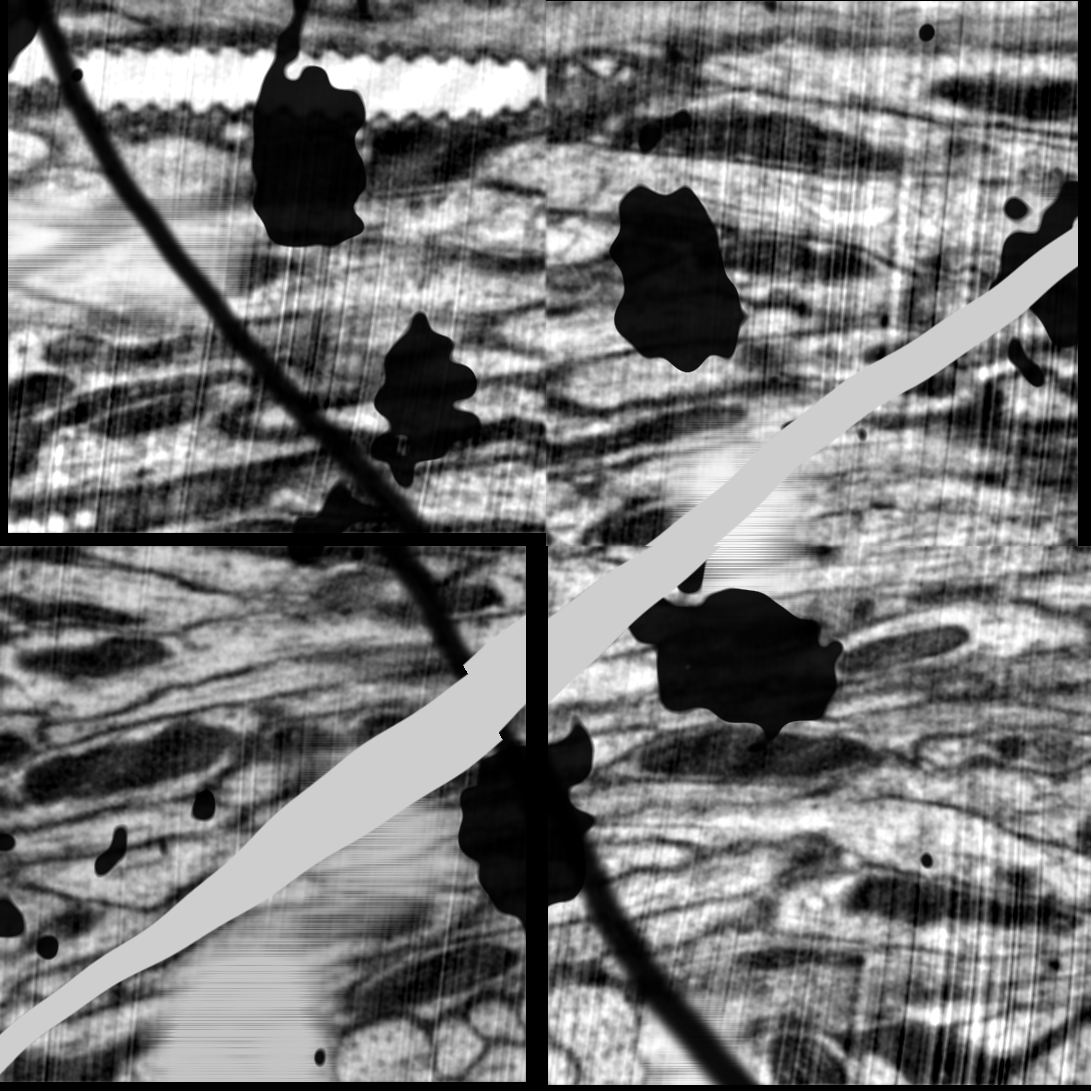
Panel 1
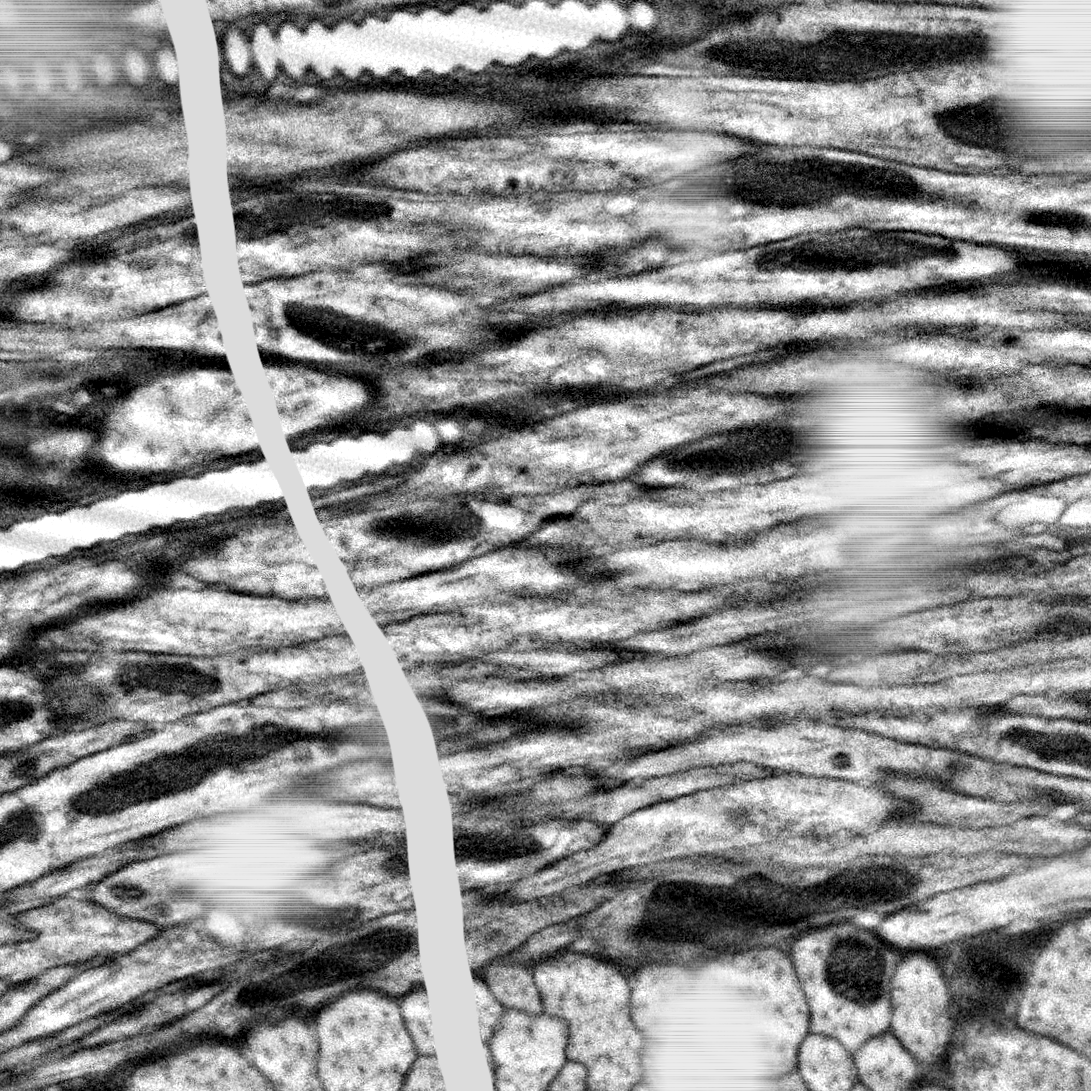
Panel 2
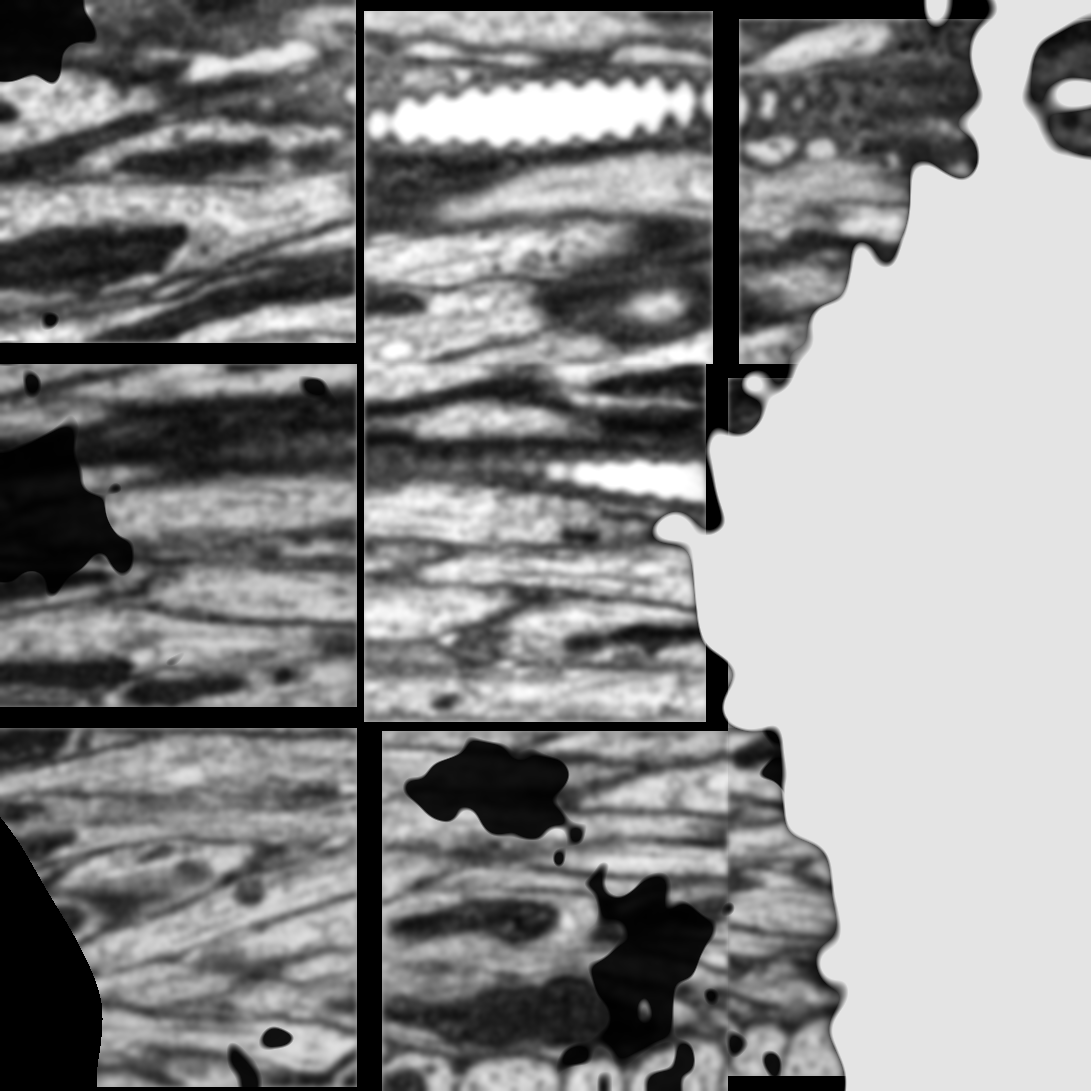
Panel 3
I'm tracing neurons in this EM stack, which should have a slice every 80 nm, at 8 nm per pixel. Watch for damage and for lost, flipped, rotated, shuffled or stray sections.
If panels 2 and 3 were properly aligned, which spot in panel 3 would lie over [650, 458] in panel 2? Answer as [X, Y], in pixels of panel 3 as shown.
[475, 539]

